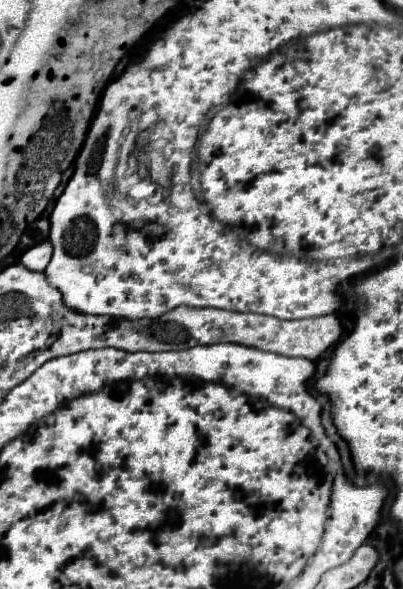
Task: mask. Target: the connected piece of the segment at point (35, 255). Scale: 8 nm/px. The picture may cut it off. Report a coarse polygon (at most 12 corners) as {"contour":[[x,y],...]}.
{"contour":[[42,242],[20,258],[32,272],[44,272],[50,258],[50,242]]}

